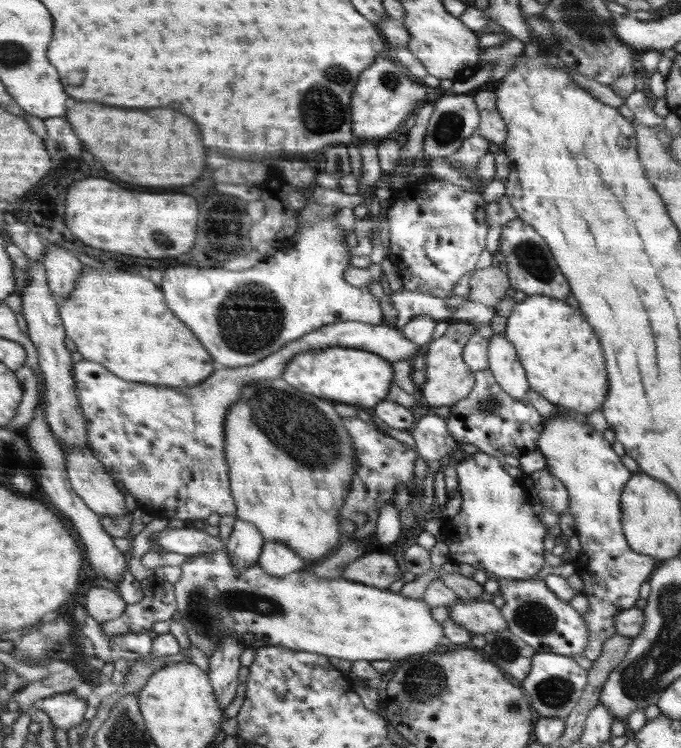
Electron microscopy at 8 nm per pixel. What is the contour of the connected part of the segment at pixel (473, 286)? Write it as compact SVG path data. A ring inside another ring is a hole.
M492 266L476 270L468 280L468 284L470 293L465 297L468 302L478 302L478 304L485 304L488 308L494 309L505 297L510 286L507 273Z

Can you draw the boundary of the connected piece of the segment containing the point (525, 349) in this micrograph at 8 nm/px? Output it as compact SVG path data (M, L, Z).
M532 295L516 304L507 317L505 337L516 347L520 364L526 369L531 390L552 402L552 404L574 409L576 412L590 414L601 410L608 392L608 378L602 348L598 336L592 332L592 326L584 320L582 312L568 306L564 299L546 295Z

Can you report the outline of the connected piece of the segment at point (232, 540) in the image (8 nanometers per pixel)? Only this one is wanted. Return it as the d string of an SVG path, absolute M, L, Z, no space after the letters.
M236 519L225 548L234 561L236 571L244 572L246 567L259 562L263 552L264 536L250 521Z

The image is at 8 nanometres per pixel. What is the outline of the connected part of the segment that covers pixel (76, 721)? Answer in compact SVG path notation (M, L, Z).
M72 692L50 696L40 705L54 724L67 731L82 724L88 712L88 700Z

